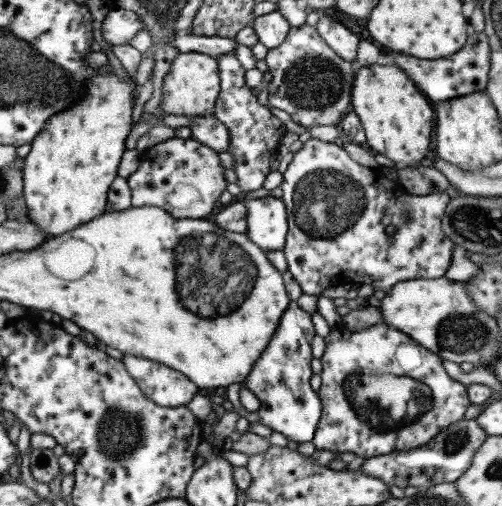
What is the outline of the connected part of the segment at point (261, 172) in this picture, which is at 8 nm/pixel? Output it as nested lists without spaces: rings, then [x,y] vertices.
[[[223,54],[215,59],[219,75],[219,92],[213,104],[213,117],[227,127],[229,133],[228,152],[234,161],[232,170],[236,175],[235,183],[242,192],[248,193],[262,188],[269,170],[269,158],[285,130],[281,119],[275,117],[269,108],[257,102],[257,96],[245,85],[245,69],[240,66],[234,54]]]

